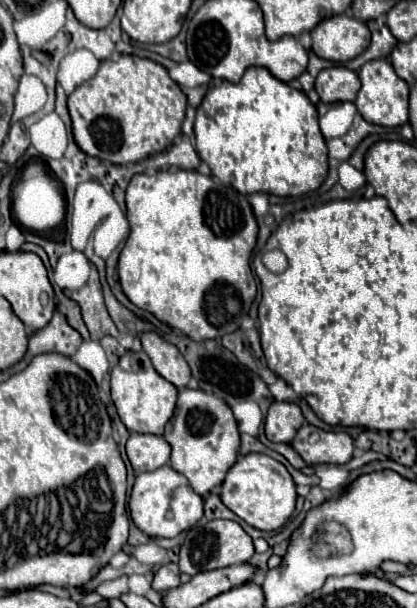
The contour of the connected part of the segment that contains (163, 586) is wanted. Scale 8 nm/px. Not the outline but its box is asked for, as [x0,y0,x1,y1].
[153,563,179,591]

